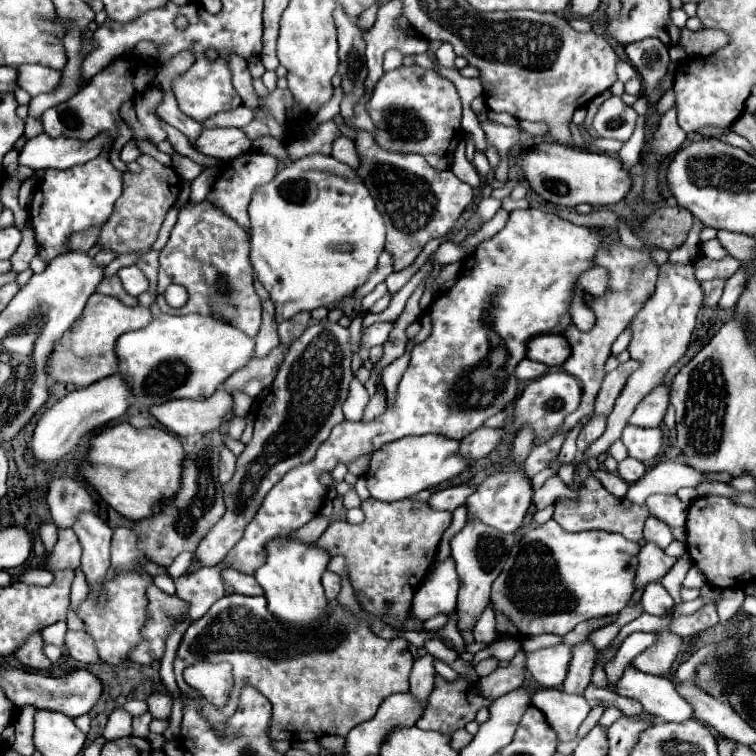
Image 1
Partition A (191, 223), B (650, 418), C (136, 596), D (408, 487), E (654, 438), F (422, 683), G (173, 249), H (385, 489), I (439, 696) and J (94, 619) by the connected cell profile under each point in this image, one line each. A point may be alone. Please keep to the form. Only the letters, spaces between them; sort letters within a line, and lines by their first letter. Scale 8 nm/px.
A G
B
C J
D H
E
F
I

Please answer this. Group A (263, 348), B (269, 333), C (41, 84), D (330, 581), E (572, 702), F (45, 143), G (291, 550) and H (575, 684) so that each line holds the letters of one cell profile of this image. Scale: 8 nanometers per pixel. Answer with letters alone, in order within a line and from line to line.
A B
C
D
E
F
G
H

